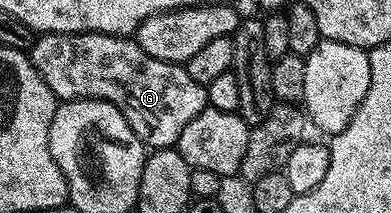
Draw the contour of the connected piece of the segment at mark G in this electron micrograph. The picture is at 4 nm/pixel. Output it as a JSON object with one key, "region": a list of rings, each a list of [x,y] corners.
{"region":[[[101,32],[40,34],[31,45],[29,57],[56,99],[72,102],[75,98],[100,98],[112,102],[151,150],[174,147],[185,132],[185,124],[208,107],[207,87],[189,76],[186,65],[153,60],[149,52],[141,52],[131,36]]]}

